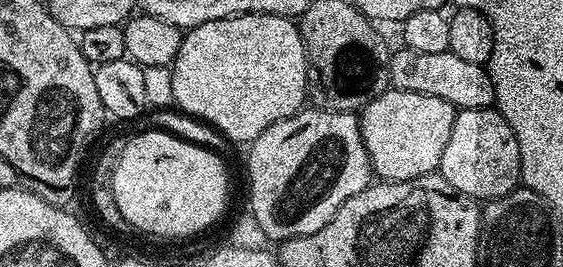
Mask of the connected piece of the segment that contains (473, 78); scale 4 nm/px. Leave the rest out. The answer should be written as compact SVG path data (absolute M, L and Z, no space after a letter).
M403 47L389 57L389 83L394 88L415 94L431 94L451 102L454 108L492 108L495 104L495 86L486 65L463 62L459 54L419 54L419 50Z

